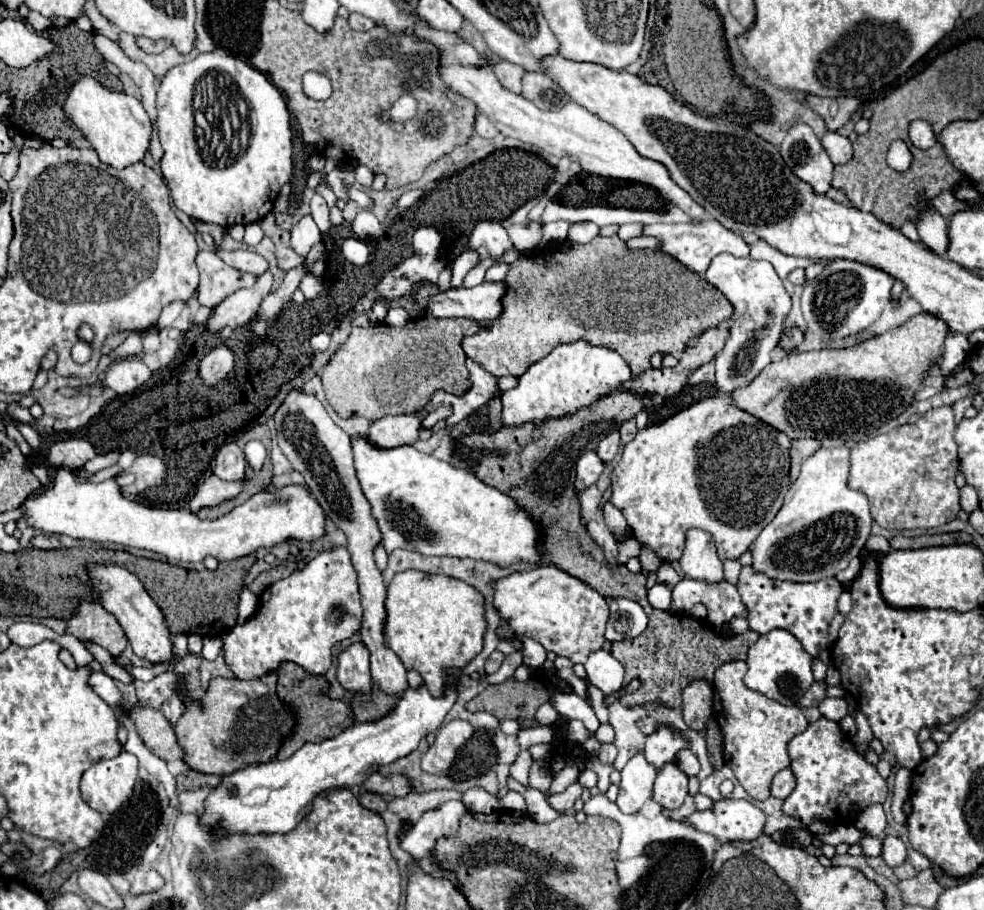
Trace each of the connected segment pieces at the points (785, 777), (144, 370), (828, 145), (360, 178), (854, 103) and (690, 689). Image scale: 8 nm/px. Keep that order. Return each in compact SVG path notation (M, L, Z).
M791 768L781 770L771 782L771 794L775 798L787 798L795 790L795 774Z
M123 360L109 368L105 374L105 386L117 394L129 394L151 378L151 370L141 360Z
M827 132L821 142L823 142L823 148L827 150L829 158L835 164L845 164L851 160L853 148L851 148L851 140L847 136L841 136L839 132Z
M357 166L357 168L355 168L355 178L357 178L357 182L359 182L361 186L369 188L371 182L373 182L373 172L371 172L367 166Z
M807 96L807 106L815 110L819 116L823 116L829 130L839 130L851 114L861 106L861 100L857 98L821 98L821 96Z
M703 680L691 682L683 690L683 720L685 720L685 724L695 732L703 732L707 726L707 720L711 716L711 704L713 704L711 684L707 684Z

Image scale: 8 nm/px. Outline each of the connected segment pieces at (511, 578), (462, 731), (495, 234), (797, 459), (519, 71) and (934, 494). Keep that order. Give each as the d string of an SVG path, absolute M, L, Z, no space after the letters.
M545 564L533 570L513 572L501 580L491 582L491 586L495 592L493 606L513 632L533 638L545 646L545 650L565 656L575 664L585 664L591 652L601 650L605 642L603 632L609 618L609 606L597 590L579 578L559 570L557 566Z
M465 720L447 722L433 742L433 746L425 752L421 760L421 770L429 774L447 774L451 762L455 760L457 750L473 736L473 726Z
M481 220L475 224L475 230L469 238L469 248L477 250L481 260L491 256L499 258L505 250L513 248L513 242L507 236L507 230L493 220Z
M801 438L801 440L793 440L791 442L791 480L795 482L799 476L799 468L801 464L821 446L819 440L815 438Z
M495 60L493 70L507 90L511 90L515 94L521 94L521 78L523 78L523 72L525 72L521 66L515 66L513 62Z
M941 406L925 412L915 424L903 424L851 448L847 484L869 498L871 516L881 528L935 528L957 518L961 510L959 488L955 486L959 464L953 434L953 410Z

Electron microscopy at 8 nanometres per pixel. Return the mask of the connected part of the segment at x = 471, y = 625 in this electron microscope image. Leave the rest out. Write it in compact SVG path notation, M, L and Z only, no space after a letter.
M417 570L399 572L387 586L385 600L385 642L403 662L407 670L417 670L431 692L441 698L453 684L447 680L457 676L483 648L483 634L487 628L483 596L469 584L449 578L435 576Z

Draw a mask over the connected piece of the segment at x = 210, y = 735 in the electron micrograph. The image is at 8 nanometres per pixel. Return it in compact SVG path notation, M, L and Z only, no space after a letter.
M277 674L263 678L213 678L203 698L187 700L181 718L175 722L175 736L183 746L185 764L203 774L231 774L243 766L263 764L275 758L281 738L289 736L295 726L295 716L275 692Z

